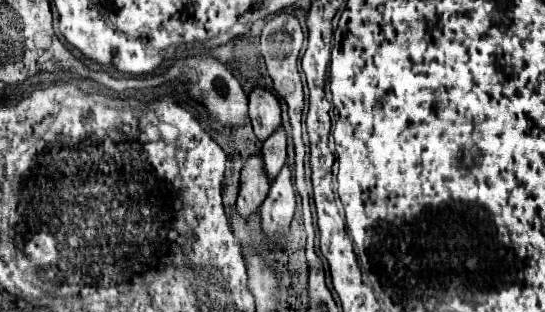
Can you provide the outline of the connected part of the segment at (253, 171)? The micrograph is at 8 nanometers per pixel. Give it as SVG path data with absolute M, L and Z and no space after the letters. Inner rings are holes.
M252 154L246 158L244 168L240 172L240 194L236 208L246 218L248 214L256 212L268 194L268 174L264 170L264 160L260 154Z

